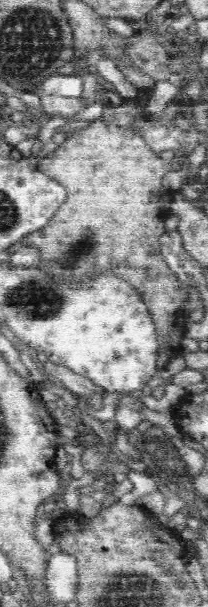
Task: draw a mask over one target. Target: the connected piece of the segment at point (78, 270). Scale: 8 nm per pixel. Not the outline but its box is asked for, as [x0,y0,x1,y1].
[22,118,190,370]

